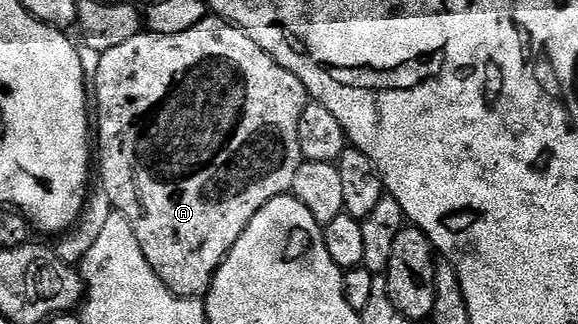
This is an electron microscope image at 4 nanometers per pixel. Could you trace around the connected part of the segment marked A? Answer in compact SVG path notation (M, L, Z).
M207 16L196 28L188 28L188 32L176 32L176 36L160 36L143 32L132 36L125 44L102 51L100 69L92 80L92 98L98 101L96 110L96 174L102 177L101 193L108 196L111 207L120 212L132 224L136 232L136 240L140 240L140 248L144 252L144 260L156 272L159 280L171 290L177 298L205 299L206 293L214 279L215 272L226 259L226 254L236 240L248 228L252 216L264 208L272 199L287 193L296 180L296 172L304 161L300 152L300 116L304 112L308 95L304 84L296 80L288 68L276 64L252 36L248 36L239 26L234 26L224 18Z

